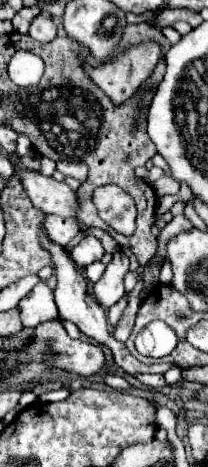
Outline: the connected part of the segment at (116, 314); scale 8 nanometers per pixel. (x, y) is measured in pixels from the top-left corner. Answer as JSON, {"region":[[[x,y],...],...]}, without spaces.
{"region":[[[122,297],[116,305],[112,305],[112,307],[108,309],[108,321],[110,321],[110,325],[112,325],[112,327],[116,327],[116,323],[118,323],[118,319],[122,317],[122,313],[124,313],[126,305],[128,305],[128,297]]]}

